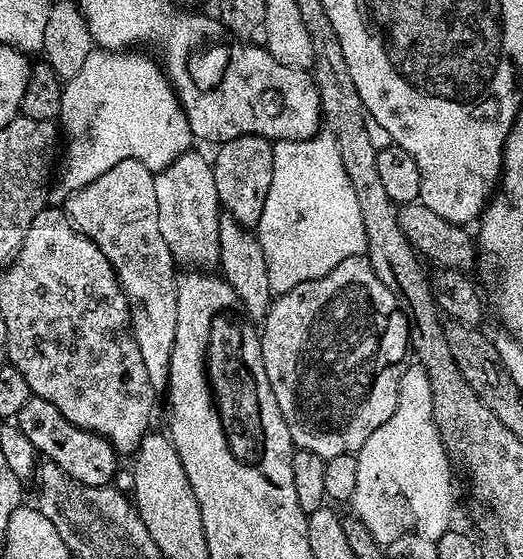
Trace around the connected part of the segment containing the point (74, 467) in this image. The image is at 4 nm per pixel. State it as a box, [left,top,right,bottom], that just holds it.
[16,395,120,487]

